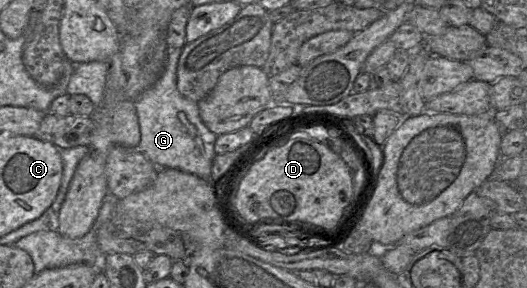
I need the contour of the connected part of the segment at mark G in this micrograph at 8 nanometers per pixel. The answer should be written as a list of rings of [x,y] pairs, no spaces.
[[[168,48],[165,70],[157,82],[135,101],[141,140],[138,151],[155,167],[174,168],[211,180],[217,135],[203,123],[196,102],[185,98],[177,89],[177,66],[182,49]]]

